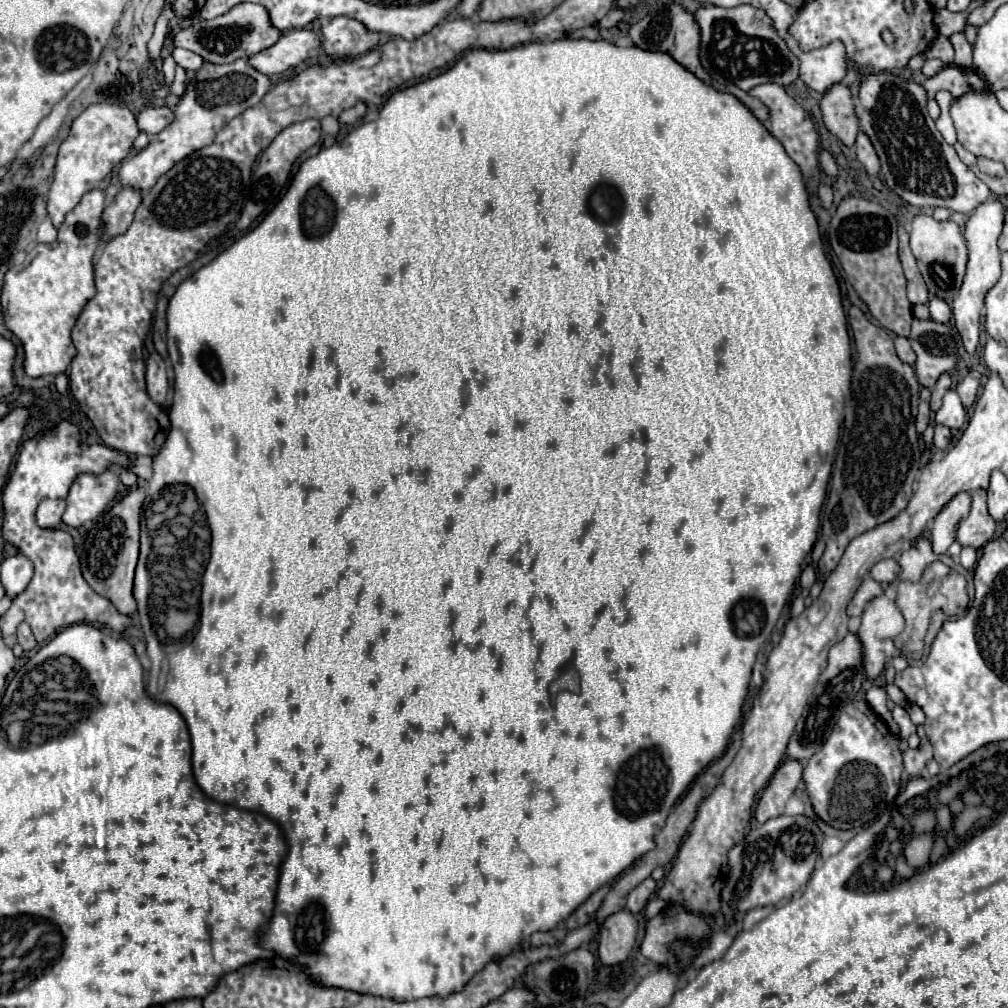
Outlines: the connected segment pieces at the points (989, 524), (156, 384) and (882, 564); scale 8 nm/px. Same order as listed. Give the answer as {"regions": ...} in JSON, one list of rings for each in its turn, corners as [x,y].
{"regions":[[[[976,490],[972,494],[970,514],[960,522],[956,540],[962,546],[982,548],[988,540],[992,540],[996,530],[996,520],[990,516],[986,508],[986,490]]],[[[158,352],[150,354],[146,360],[146,390],[152,402],[158,406],[166,406],[166,392],[168,392],[168,378],[166,378],[166,366],[164,360],[158,356]]],[[[888,558],[888,560],[880,560],[878,564],[874,564],[872,570],[870,570],[870,576],[872,576],[876,582],[880,582],[882,586],[886,586],[886,584],[890,584],[892,580],[898,578],[898,572],[900,572],[898,562],[892,560],[892,558]]]]}

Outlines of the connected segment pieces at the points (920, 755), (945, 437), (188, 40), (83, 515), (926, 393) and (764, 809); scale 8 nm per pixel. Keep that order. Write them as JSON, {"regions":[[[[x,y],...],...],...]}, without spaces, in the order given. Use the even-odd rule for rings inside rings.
{"regions":[[[[908,748],[902,756],[904,756],[904,768],[910,776],[920,776],[926,770],[926,764],[930,760],[920,748],[916,748],[916,750]]],[[[938,424],[938,426],[936,426],[936,432],[934,432],[934,448],[938,448],[938,450],[946,450],[946,446],[950,444],[950,438],[952,438],[950,428]]],[[[244,2],[240,6],[234,6],[228,14],[222,14],[222,16],[208,20],[208,22],[198,20],[190,28],[180,30],[178,34],[174,34],[172,44],[198,54],[206,62],[228,64],[238,58],[248,60],[250,56],[258,54],[260,50],[272,46],[278,38],[280,38],[280,32],[272,30],[272,26],[268,26],[268,12],[264,10],[264,6]]],[[[106,470],[98,476],[80,474],[66,496],[66,512],[62,516],[64,524],[78,528],[86,520],[94,520],[96,516],[100,516],[116,496],[116,486],[118,474],[114,470]]],[[[922,388],[922,392],[920,392],[920,410],[918,410],[918,418],[916,418],[918,434],[922,434],[926,430],[928,422],[930,422],[930,390]]],[[[788,758],[776,770],[770,784],[762,792],[762,798],[758,800],[758,806],[754,812],[756,822],[766,822],[770,818],[784,814],[784,806],[786,806],[788,798],[794,794],[800,780],[802,780],[802,762]]]]}

